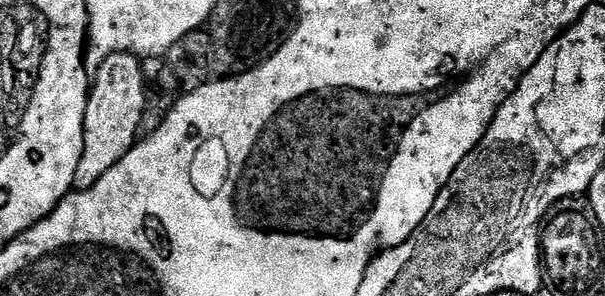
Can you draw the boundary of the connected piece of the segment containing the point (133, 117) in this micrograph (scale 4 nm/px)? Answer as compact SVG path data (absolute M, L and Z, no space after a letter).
M110 54L94 73L87 95L85 120L83 121L83 151L81 152L81 164L77 164L75 190L88 190L93 184L97 184L97 180L101 180L101 176L105 176L105 172L109 172L113 164L120 162L135 147L140 137L141 116L149 101L147 82L143 79L143 70L139 67L139 62L140 59L133 54Z

